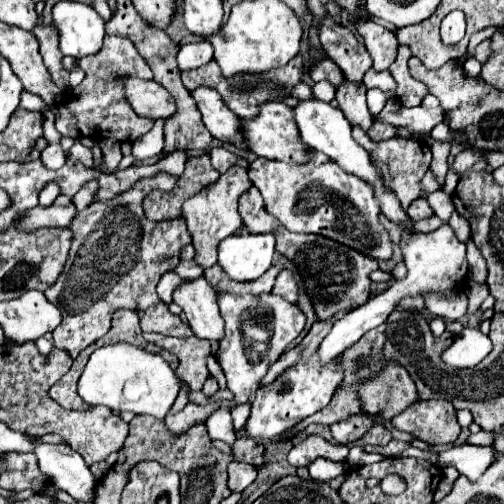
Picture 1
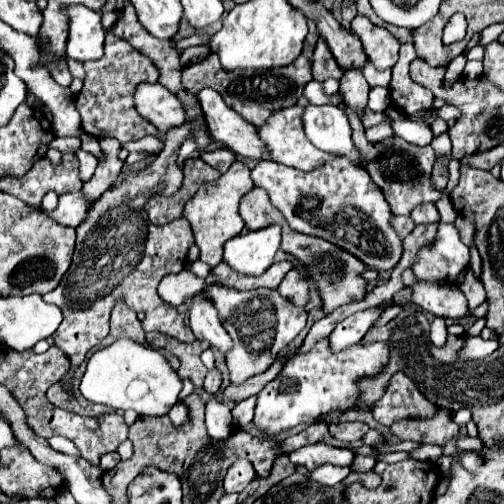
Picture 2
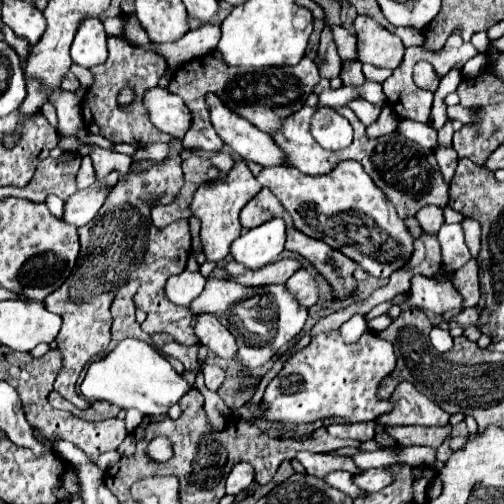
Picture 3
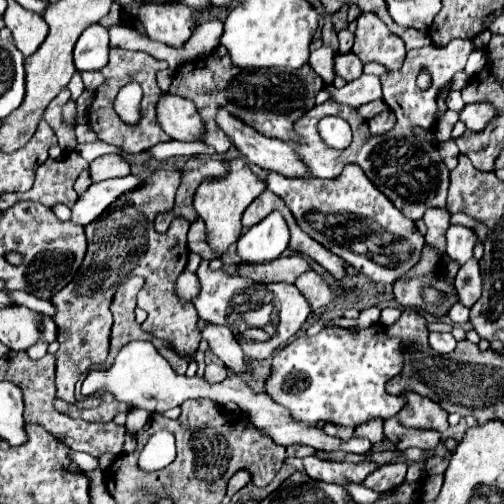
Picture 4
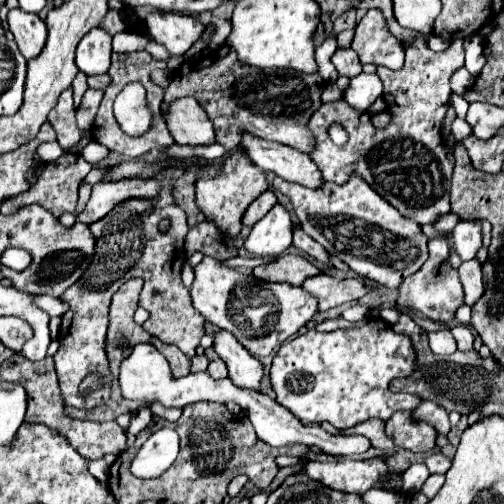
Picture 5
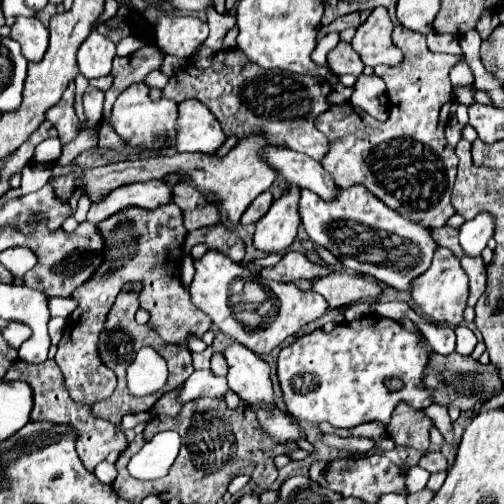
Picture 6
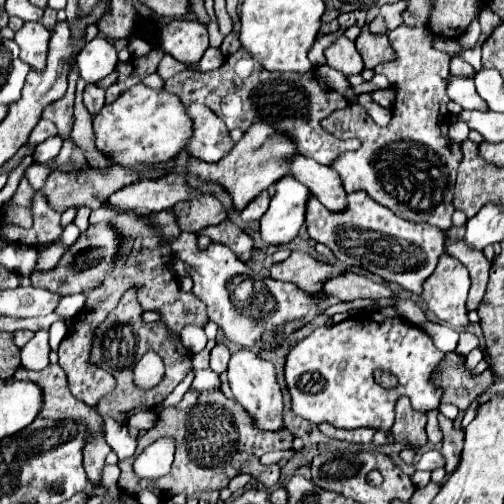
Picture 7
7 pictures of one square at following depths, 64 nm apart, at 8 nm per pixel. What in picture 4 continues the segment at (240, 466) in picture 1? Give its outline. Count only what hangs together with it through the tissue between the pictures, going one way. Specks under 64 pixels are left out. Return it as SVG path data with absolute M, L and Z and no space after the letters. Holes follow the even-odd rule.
M240 470L228 480L228 490L226 490L226 494L228 496L234 496L240 488L244 488L248 482L250 482L252 478L250 478L250 472L247 470Z

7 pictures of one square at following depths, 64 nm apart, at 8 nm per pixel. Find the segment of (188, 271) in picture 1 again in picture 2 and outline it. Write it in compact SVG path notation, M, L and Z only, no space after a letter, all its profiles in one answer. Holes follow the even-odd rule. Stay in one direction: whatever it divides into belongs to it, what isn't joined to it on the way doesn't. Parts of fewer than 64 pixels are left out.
M200 260L188 262L185 269L190 270L197 277L205 279L211 272L212 268Z

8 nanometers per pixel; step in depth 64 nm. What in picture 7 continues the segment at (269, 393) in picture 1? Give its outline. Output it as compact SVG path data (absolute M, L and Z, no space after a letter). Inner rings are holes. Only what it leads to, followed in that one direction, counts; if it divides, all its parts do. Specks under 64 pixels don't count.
M362 310L340 324L320 326L310 336L294 344L284 362L284 378L292 400L292 412L312 424L328 422L334 428L370 426L376 430L390 430L394 424L394 404L400 396L408 396L414 410L430 412L438 408L442 390L430 384L432 372L438 368L444 352L440 352L430 336L404 318L388 318L376 310ZM376 370L388 370L398 378L396 388L382 388L374 380Z

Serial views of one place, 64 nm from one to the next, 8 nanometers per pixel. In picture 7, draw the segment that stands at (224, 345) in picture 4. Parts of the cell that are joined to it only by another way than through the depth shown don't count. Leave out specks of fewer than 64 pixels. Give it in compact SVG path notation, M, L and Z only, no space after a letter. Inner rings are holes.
M238 348L232 352L228 362L228 384L236 396L236 400L250 412L250 416L256 420L258 428L262 430L280 430L282 428L282 392L276 382L274 366L266 360L262 360L258 354L254 354L248 348Z

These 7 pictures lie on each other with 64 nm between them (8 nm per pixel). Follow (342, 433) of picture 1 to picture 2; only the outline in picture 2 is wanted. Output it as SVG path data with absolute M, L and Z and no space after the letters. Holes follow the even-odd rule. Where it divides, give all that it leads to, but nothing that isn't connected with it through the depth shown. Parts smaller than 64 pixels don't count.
M340 422L330 426L330 432L336 440L342 442L352 442L352 440L360 440L366 432L368 432L368 424L366 422Z

